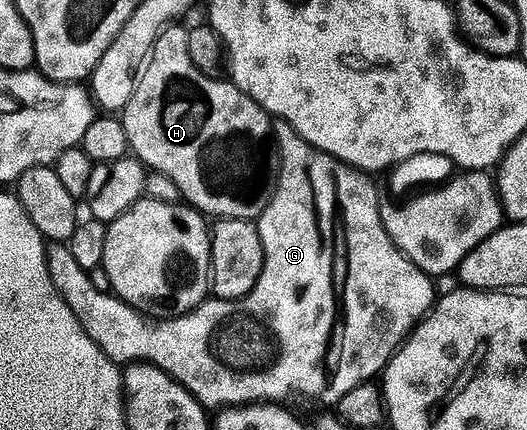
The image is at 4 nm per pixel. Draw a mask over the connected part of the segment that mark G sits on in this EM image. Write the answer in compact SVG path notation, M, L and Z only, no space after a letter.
M275 122L272 127L272 135L274 139L286 137L286 149L278 153L279 160L282 160L280 171L277 174L278 190L275 191L274 197L268 203L266 212L260 218L261 224L258 225L260 239L266 248L264 271L260 273L260 283L256 283L256 287L252 287L252 291L248 295L244 295L244 299L239 301L207 299L203 305L196 307L190 313L183 313L170 319L174 321L145 321L142 318L145 316L139 310L132 308L128 303L124 303L122 298L114 296L113 292L107 291L105 288L102 290L93 281L92 278L94 277L80 267L80 264L76 263L76 258L72 255L69 244L51 244L46 254L52 279L62 293L62 298L69 305L72 305L72 315L76 315L76 319L80 323L80 327L84 327L88 339L92 339L92 343L96 343L96 347L100 347L100 351L104 351L104 355L109 361L114 362L119 367L139 363L155 365L157 369L164 371L172 379L179 381L207 411L221 411L239 405L258 405L262 402L290 403L288 401L292 400L293 397L307 397L308 400L315 401L319 406L326 407L326 393L330 393L330 385L334 385L334 369L338 369L338 365L334 365L333 359L328 354L340 315L340 297L336 292L336 285L334 289L334 225L336 229L336 214L339 212L336 183L344 176L344 173L341 168L338 168L338 163L333 157L328 156L318 148L312 147L303 137L299 136L290 124Z

